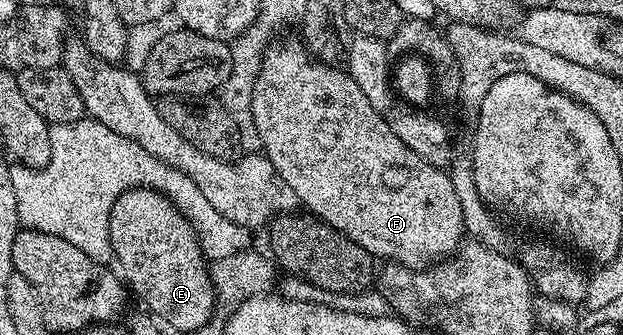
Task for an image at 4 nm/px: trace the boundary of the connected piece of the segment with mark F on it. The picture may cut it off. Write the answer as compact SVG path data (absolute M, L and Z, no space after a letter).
M302 45L278 46L268 51L263 67L259 70L251 111L255 130L259 133L262 153L271 161L273 168L277 168L281 180L285 180L285 184L294 192L296 203L300 207L304 206L308 215L318 218L327 226L332 226L337 232L341 232L346 238L365 248L365 252L369 252L376 260L386 260L388 263L404 266L410 270L425 270L452 257L464 245L465 231L461 204L457 200L457 191L453 189L450 173L446 169L421 160L421 156L417 156L413 148L405 148L405 144L397 140L397 136L391 130L390 121L380 111L375 110L373 104L369 104L365 92L361 92L360 79L351 77L346 69L338 65L320 62L318 58L309 56Z

